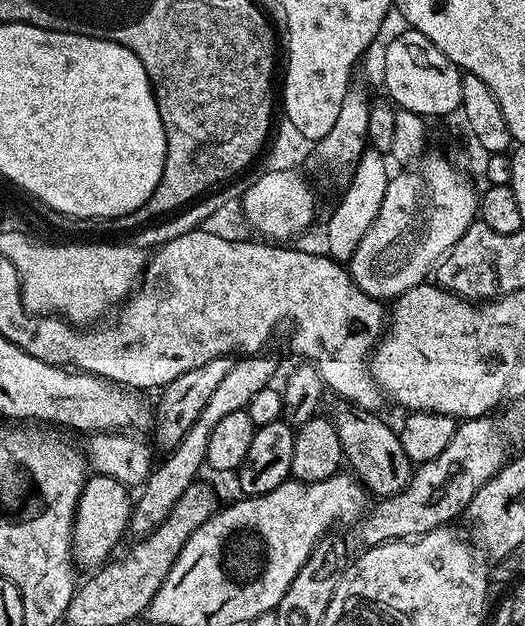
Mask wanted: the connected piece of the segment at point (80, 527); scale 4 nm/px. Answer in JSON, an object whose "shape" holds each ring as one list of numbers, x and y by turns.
{"shape":[[96,473,86,479,73,520,73,559,78,567,91,570,110,559,111,552,128,531,133,505,129,494,128,487,106,475]]}

